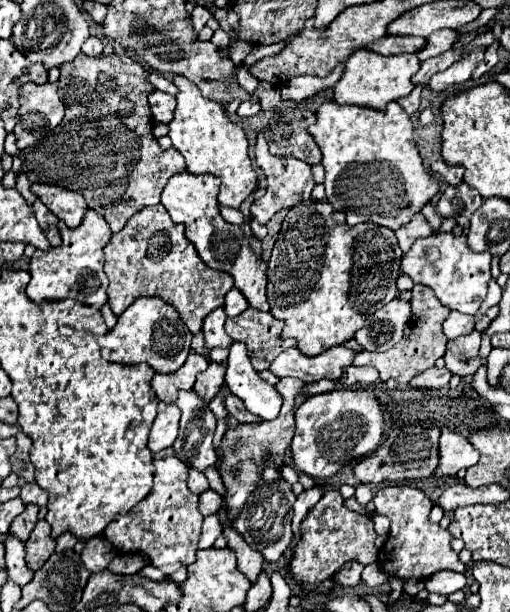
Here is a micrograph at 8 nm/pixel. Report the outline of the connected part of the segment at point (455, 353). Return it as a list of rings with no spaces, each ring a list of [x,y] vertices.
[[[473,331],[471,335],[459,337],[451,341],[447,353],[445,353],[445,367],[451,373],[457,373],[461,377],[473,375],[475,369],[479,369],[479,345],[481,345],[481,333]]]

